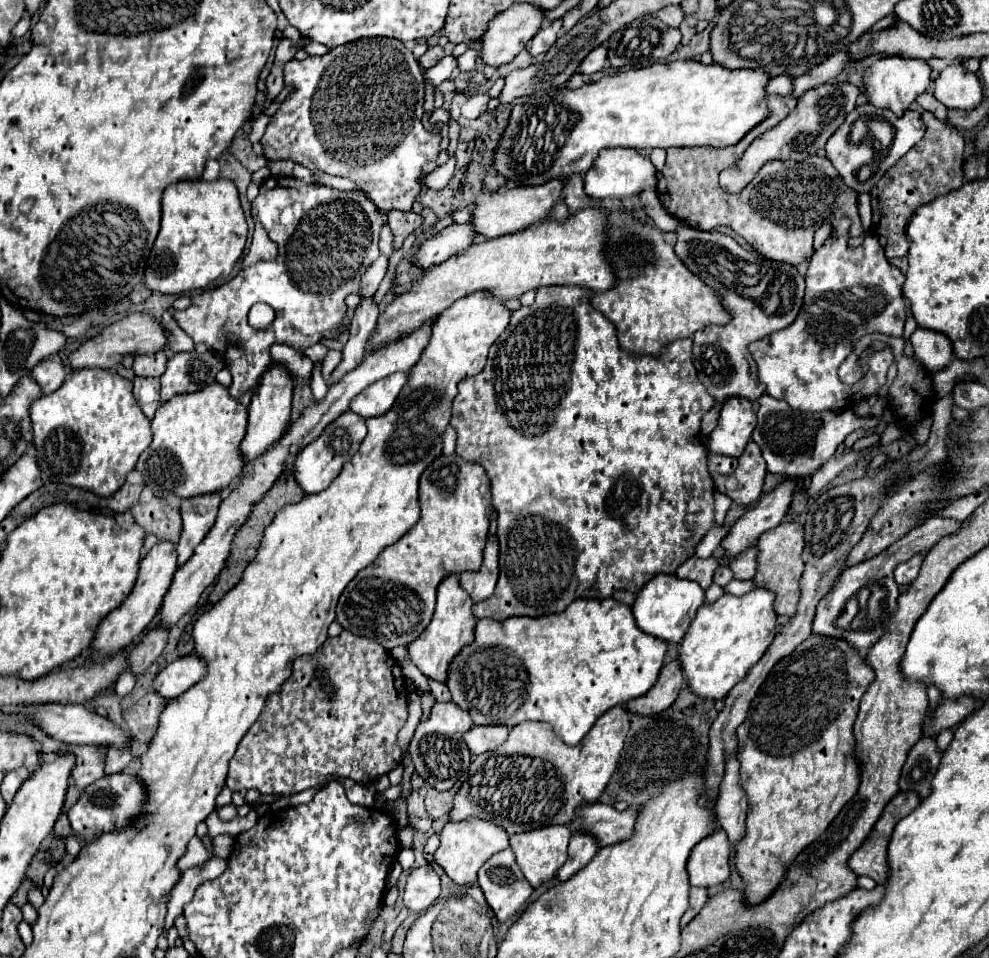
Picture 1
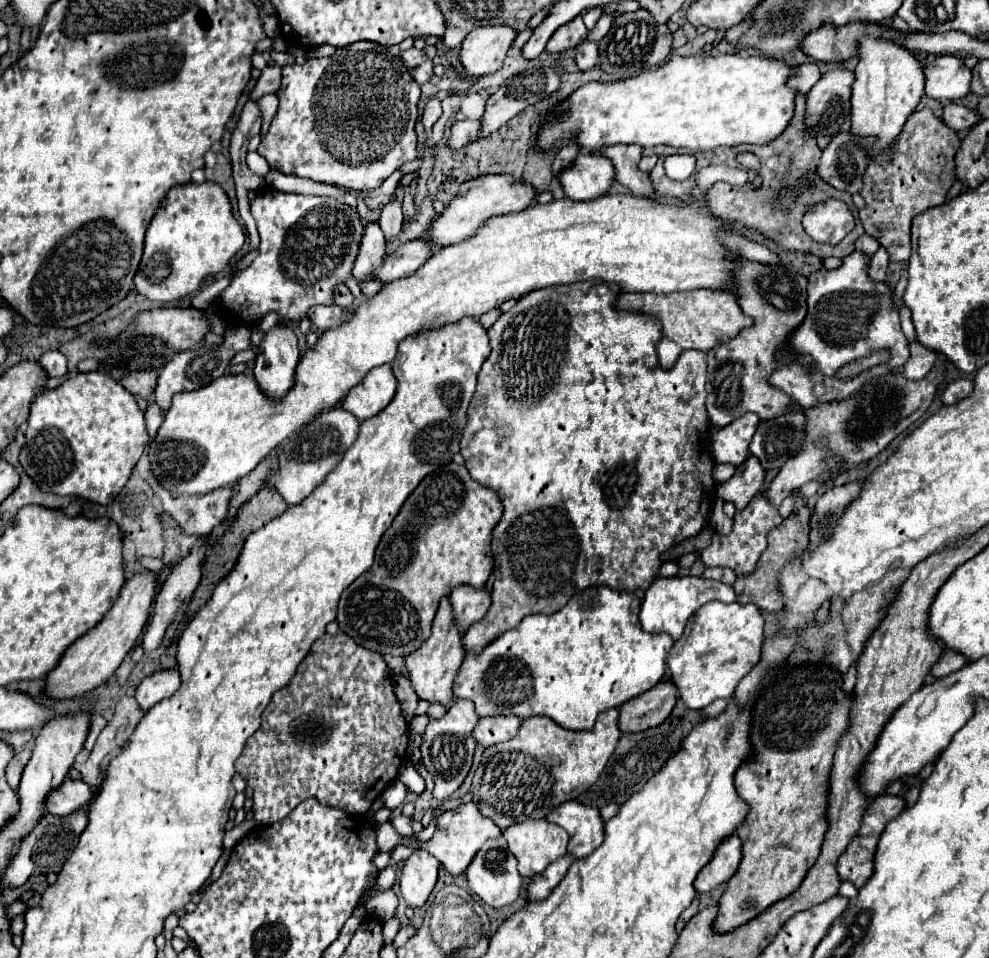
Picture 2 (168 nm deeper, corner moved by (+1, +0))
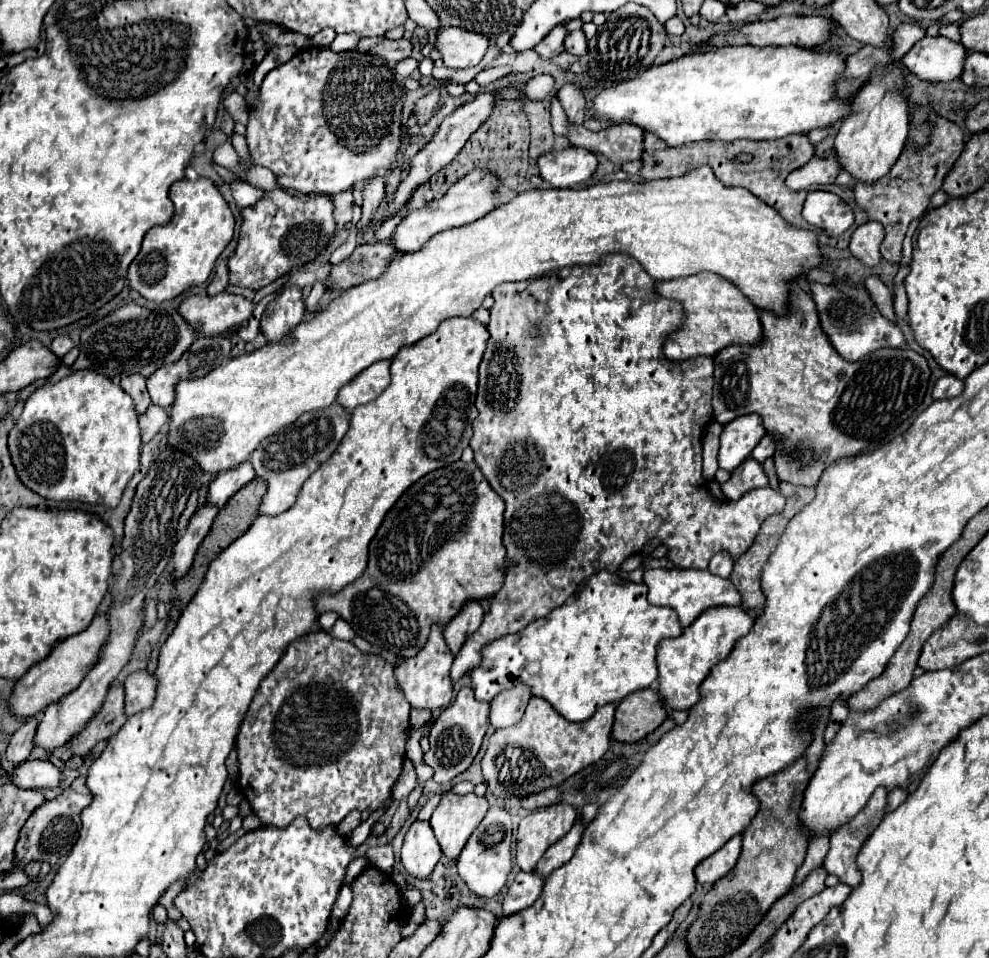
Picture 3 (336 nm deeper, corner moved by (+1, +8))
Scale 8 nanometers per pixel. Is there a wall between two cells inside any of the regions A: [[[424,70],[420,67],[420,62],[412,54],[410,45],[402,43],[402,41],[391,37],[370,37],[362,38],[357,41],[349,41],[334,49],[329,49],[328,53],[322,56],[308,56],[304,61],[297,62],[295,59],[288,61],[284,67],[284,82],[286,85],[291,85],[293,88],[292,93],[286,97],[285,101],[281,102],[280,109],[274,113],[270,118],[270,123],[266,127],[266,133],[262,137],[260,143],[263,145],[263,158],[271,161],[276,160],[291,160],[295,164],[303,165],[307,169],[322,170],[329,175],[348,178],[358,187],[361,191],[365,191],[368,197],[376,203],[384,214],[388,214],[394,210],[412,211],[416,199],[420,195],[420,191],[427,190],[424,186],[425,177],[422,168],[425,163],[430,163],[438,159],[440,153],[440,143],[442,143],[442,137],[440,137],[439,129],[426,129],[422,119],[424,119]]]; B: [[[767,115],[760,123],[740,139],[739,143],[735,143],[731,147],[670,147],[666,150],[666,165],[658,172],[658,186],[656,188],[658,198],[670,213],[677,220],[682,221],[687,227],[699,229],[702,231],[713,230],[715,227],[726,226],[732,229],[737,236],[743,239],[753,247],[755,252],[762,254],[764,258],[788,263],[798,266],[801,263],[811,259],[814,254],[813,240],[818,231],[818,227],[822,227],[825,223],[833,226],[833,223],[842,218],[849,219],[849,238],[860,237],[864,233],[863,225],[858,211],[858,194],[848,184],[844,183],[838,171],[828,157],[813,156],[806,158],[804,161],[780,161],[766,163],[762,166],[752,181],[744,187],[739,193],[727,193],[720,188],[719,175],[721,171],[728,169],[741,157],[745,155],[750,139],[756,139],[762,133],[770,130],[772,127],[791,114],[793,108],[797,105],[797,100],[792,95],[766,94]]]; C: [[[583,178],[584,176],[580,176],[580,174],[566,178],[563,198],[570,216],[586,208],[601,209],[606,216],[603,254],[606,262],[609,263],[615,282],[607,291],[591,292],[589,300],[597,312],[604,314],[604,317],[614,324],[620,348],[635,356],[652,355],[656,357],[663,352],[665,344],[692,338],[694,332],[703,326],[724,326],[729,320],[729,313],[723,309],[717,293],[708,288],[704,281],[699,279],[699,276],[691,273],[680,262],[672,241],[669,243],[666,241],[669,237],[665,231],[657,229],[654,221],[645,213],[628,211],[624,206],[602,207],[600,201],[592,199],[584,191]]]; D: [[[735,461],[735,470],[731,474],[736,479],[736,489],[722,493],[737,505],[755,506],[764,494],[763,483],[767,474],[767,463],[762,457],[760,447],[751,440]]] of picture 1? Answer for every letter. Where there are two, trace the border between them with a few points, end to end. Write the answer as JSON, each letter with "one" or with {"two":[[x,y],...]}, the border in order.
{"A":"one","B":"one","C":"one","D":"one"}

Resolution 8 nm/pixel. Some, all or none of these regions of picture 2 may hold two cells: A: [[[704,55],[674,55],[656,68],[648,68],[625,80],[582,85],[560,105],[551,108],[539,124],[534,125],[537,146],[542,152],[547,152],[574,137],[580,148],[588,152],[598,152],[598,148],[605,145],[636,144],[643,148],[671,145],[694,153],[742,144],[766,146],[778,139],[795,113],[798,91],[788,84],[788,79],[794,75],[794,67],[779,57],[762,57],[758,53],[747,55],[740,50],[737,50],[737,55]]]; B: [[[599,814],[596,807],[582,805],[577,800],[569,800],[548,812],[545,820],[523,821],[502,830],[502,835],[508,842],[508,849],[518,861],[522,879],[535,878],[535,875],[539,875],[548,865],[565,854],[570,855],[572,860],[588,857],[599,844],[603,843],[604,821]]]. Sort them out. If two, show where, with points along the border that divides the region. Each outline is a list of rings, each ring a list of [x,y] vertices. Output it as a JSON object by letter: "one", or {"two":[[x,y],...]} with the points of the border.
{"A":"one","B":{"two":[[545,820],[558,824],[568,835],[566,853]]}}

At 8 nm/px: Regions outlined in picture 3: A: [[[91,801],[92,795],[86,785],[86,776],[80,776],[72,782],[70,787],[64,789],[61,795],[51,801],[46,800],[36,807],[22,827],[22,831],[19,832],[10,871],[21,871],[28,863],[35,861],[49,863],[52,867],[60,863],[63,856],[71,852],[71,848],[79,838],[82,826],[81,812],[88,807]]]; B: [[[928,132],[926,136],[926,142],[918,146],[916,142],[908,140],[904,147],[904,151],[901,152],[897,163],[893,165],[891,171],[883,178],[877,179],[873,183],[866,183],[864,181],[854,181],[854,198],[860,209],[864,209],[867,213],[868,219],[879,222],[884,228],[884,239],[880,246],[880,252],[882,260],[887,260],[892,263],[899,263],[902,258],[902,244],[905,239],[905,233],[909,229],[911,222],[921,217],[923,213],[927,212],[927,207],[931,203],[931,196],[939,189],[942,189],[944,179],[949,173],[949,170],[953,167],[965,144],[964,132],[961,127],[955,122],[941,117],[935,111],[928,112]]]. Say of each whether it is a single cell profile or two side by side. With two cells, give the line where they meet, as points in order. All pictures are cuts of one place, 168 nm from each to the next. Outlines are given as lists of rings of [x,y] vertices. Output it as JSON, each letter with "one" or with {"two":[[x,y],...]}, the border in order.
{"A":"one","B":"one"}

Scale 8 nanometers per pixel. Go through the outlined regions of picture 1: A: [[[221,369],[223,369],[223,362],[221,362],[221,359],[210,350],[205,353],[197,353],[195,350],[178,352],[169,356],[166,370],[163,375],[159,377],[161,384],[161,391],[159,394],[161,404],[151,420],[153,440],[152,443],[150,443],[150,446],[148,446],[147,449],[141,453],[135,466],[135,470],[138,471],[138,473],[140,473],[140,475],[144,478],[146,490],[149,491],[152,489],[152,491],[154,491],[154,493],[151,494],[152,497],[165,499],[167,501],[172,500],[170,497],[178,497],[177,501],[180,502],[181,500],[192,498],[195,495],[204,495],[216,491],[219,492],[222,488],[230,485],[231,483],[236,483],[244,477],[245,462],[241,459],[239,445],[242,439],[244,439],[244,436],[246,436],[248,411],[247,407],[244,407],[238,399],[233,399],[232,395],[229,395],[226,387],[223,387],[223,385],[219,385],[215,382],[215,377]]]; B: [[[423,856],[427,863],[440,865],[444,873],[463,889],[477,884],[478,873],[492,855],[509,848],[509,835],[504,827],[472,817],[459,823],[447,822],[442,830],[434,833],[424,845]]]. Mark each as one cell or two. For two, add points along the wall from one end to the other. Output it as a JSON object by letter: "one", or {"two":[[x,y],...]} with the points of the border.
{"A":{"two":[[215,382],[194,392],[176,394],[161,402]]},"B":{"two":[[438,831],[439,845],[433,853],[433,860]]}}

